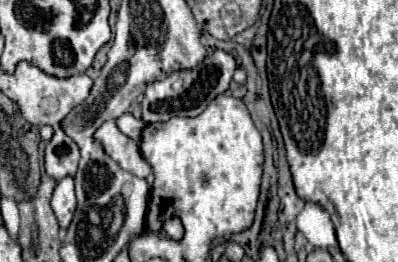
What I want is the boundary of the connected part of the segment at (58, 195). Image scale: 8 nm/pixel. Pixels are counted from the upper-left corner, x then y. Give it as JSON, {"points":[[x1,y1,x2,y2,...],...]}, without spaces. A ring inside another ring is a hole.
{"points":[[64,177,58,181,54,195,52,195,52,209,60,221,62,229,68,229,74,209,76,209,76,195,74,195,74,179]]}

